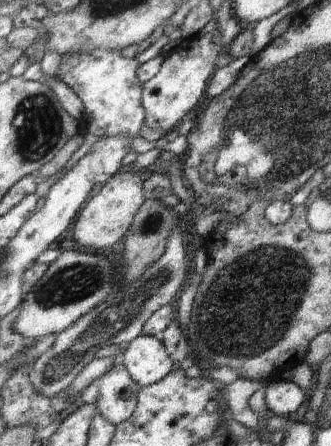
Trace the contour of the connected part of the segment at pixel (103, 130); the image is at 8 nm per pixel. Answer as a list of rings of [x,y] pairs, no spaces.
[[[97,48],[86,52],[69,52],[61,60],[56,77],[72,89],[76,100],[81,100],[85,110],[86,127],[97,137],[121,134],[132,135],[132,150],[147,153],[157,147],[157,141],[150,142],[141,138],[139,131],[146,121],[144,108],[144,86],[138,78],[140,64],[135,58],[125,58],[121,50]]]

